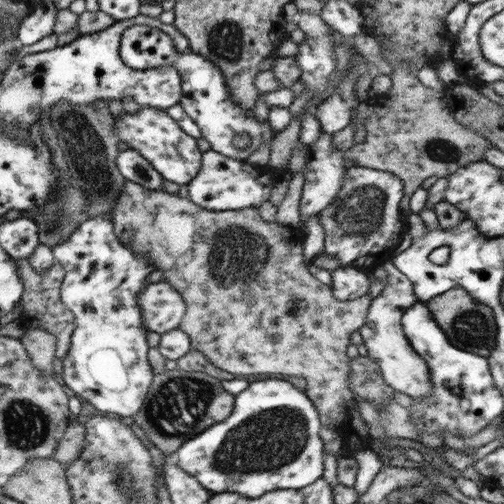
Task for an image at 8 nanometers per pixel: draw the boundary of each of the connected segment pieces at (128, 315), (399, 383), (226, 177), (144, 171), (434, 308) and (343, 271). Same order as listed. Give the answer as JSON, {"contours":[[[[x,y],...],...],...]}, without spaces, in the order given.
{"contours":[[[[111,214],[98,215],[92,219],[86,219],[83,224],[74,232],[68,242],[61,243],[59,246],[52,247],[52,254],[55,256],[56,262],[60,263],[65,270],[65,277],[61,284],[61,300],[67,307],[67,310],[72,312],[75,318],[75,329],[71,334],[70,350],[68,354],[62,358],[63,372],[60,375],[60,381],[66,386],[66,389],[75,395],[82,401],[89,402],[94,408],[101,410],[104,413],[114,412],[125,417],[127,420],[132,420],[133,416],[137,414],[148,394],[150,384],[156,371],[148,363],[148,340],[146,334],[148,334],[149,328],[144,325],[144,319],[141,312],[141,306],[139,306],[139,294],[149,285],[148,274],[154,272],[154,263],[146,257],[146,255],[134,255],[134,251],[131,248],[127,248],[119,242],[119,239],[114,235],[114,224]]],[[[392,258],[386,261],[382,267],[388,273],[386,286],[380,295],[373,300],[366,322],[359,332],[362,335],[368,356],[380,365],[386,384],[395,391],[408,394],[412,399],[426,400],[432,392],[430,367],[428,367],[426,359],[414,351],[414,347],[410,345],[401,325],[402,316],[405,316],[405,312],[418,303],[419,299],[414,292],[412,281],[394,266]]],[[[218,151],[203,152],[201,170],[187,185],[190,201],[213,212],[226,210],[241,210],[249,207],[259,207],[263,202],[270,201],[272,192],[279,184],[278,180],[285,173],[270,170],[268,166],[258,167],[230,158]]],[[[129,148],[120,151],[116,157],[116,165],[126,181],[140,184],[149,190],[162,191],[163,176],[136,150]]],[[[460,287],[438,294],[425,304],[452,346],[484,358],[490,356],[496,343],[497,326],[493,311],[488,306],[476,301],[469,292]]],[[[340,267],[332,273],[332,293],[339,300],[352,300],[368,293],[370,288],[369,275],[362,269]]]]}

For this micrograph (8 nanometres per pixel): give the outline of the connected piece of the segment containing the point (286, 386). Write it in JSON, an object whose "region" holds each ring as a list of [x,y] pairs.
{"region":[[[283,379],[258,380],[235,395],[230,416],[190,438],[176,453],[176,464],[198,480],[209,492],[234,493],[244,498],[260,498],[268,492],[306,488],[324,474],[321,420],[307,394]]]}

